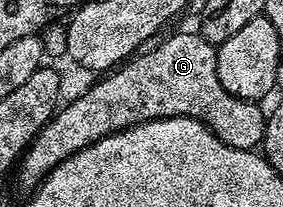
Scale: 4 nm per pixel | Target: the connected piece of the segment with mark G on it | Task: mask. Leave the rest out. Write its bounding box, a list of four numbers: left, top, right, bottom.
[17,31,267,191]

